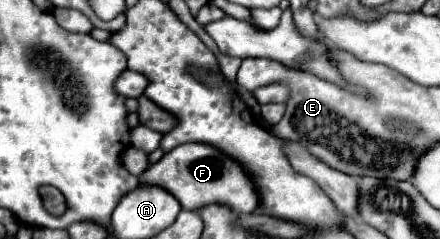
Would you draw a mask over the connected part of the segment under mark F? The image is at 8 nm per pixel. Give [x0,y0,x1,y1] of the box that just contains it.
[140,144,258,214]

